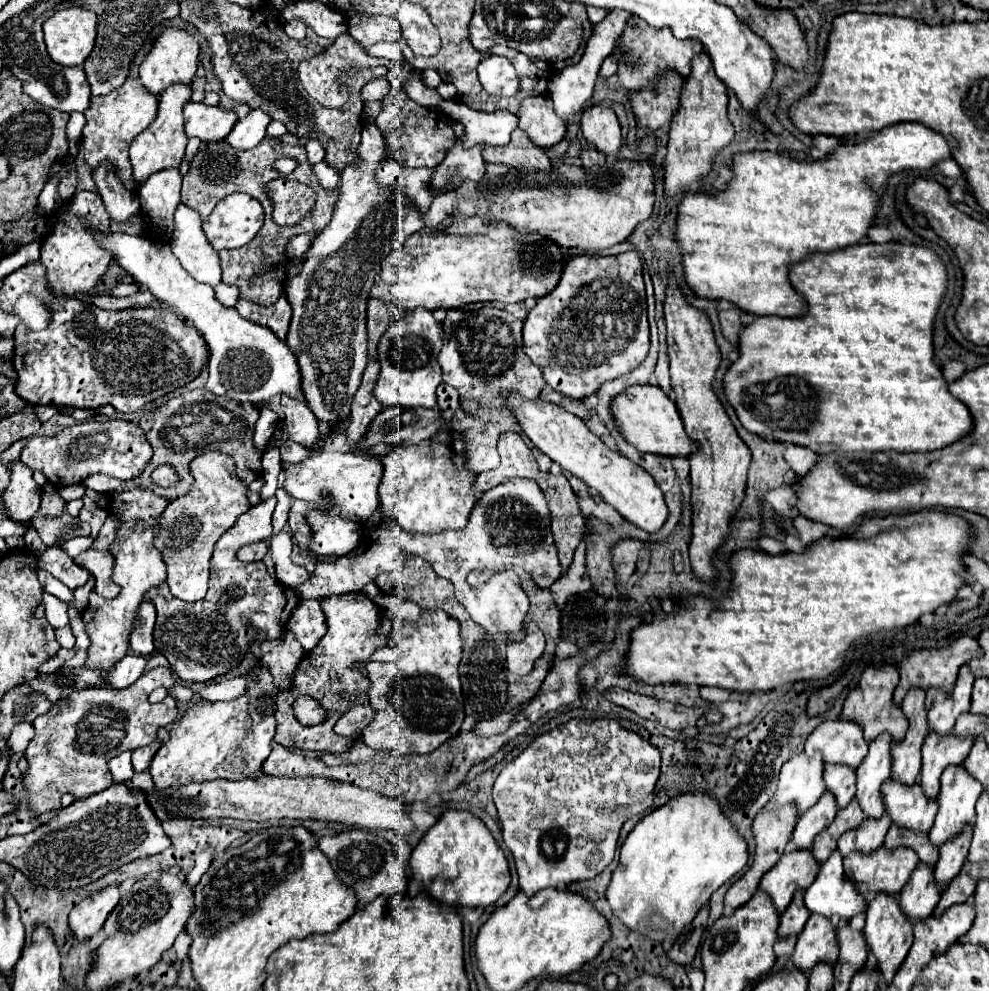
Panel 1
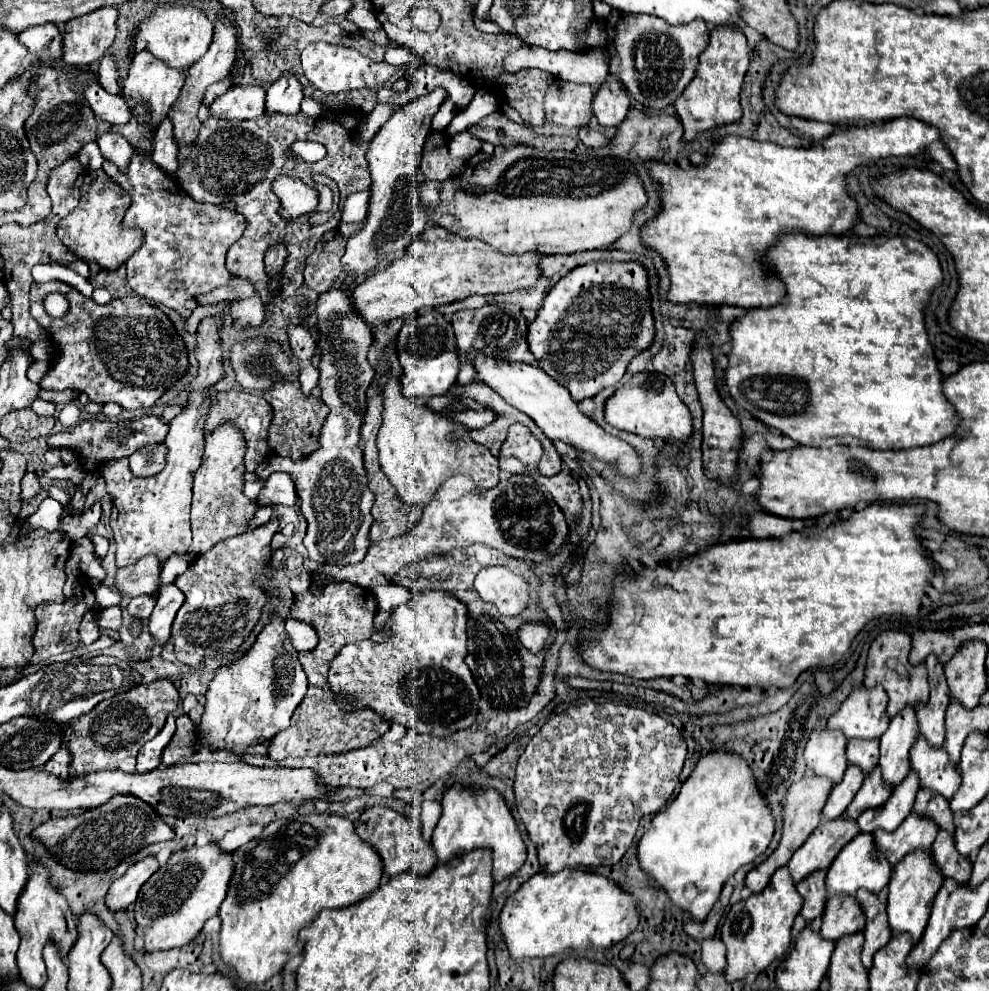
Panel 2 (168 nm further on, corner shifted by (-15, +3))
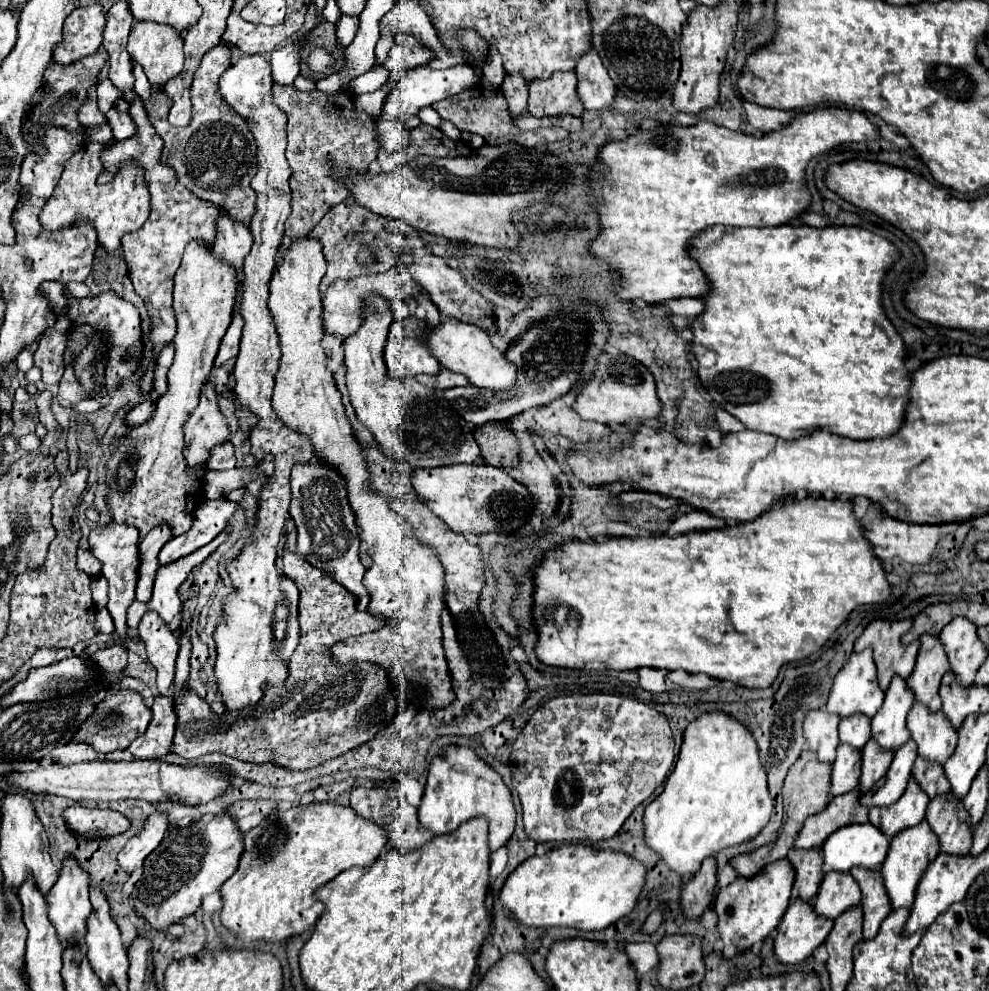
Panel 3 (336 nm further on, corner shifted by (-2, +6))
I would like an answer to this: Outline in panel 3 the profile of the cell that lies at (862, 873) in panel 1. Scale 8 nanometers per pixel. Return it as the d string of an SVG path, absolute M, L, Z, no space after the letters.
M909 779L905 795L899 797L899 803L891 807L873 807L869 811L869 821L879 827L887 837L897 835L905 827L913 827L925 817L929 795L919 787L915 779Z

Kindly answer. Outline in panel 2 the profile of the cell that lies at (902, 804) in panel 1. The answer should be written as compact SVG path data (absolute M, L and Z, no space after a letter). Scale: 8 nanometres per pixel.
M918 738L910 750L910 770L918 774L920 788L928 788L950 800L960 786L960 770L948 760L944 748L932 748Z

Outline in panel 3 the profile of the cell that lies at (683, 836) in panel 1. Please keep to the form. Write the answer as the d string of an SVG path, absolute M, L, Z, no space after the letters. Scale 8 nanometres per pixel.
M723 711L703 713L687 725L677 763L667 777L661 795L657 795L645 809L645 841L683 877L683 881L687 881L699 871L705 857L715 857L721 849L745 843L759 835L767 825L771 811L773 799L767 791L767 775L759 763L759 749L755 739L751 739L751 731L747 731L739 719L731 719L731 715Z

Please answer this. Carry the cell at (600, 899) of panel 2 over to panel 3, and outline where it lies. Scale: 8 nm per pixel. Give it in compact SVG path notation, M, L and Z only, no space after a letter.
M561 843L555 845L551 851L547 851L545 857L533 855L527 861L523 861L507 877L499 897L503 905L519 919L519 923L527 927L559 925L559 927L575 927L579 931L601 931L611 923L615 923L619 917L625 917L633 909L645 885L645 875L647 875L647 867L641 861L631 859L631 855L623 851L597 849L585 843Z

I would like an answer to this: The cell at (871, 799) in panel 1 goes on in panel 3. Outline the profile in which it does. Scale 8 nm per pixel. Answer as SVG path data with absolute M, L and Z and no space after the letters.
M891 679L891 685L885 691L885 701L881 705L881 711L873 717L871 729L873 729L873 739L883 749L897 751L911 735L907 731L905 717L913 707L915 697L911 695L911 689L907 687L905 679Z

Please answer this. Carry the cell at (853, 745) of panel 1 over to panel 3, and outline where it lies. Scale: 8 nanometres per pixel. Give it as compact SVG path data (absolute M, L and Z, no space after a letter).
M863 649L861 653L853 651L847 665L843 665L843 669L837 673L837 677L833 681L825 709L829 713L837 713L839 717L849 717L855 713L863 713L867 717L873 717L879 711L881 703L883 703L883 691L877 683L877 667L873 663L871 649Z

